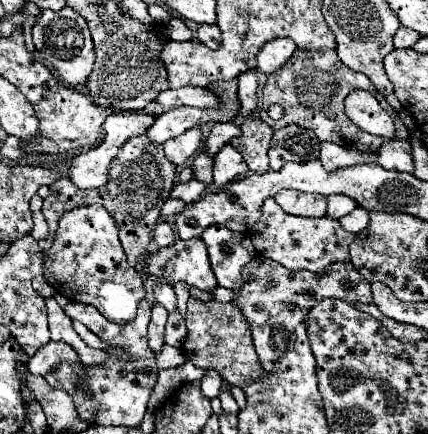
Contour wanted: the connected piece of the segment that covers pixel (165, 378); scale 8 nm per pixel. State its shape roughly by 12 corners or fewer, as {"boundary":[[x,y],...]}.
{"boundary":[[191,362],[161,370],[149,410],[155,410],[183,382],[201,380],[205,370]]}

